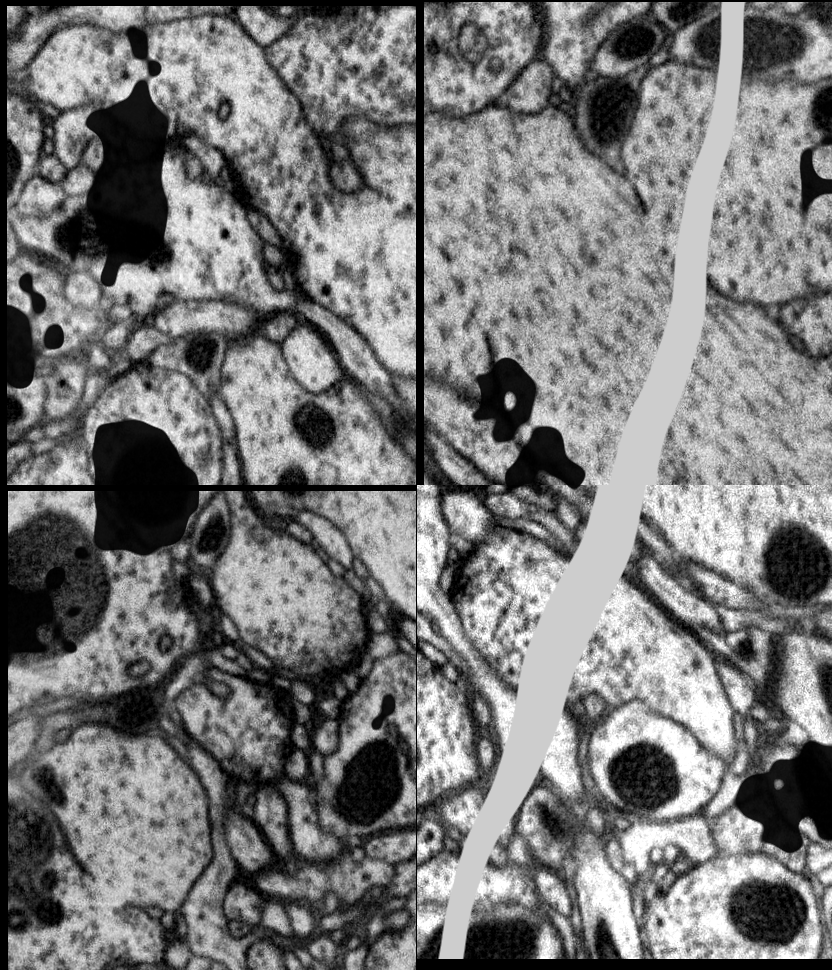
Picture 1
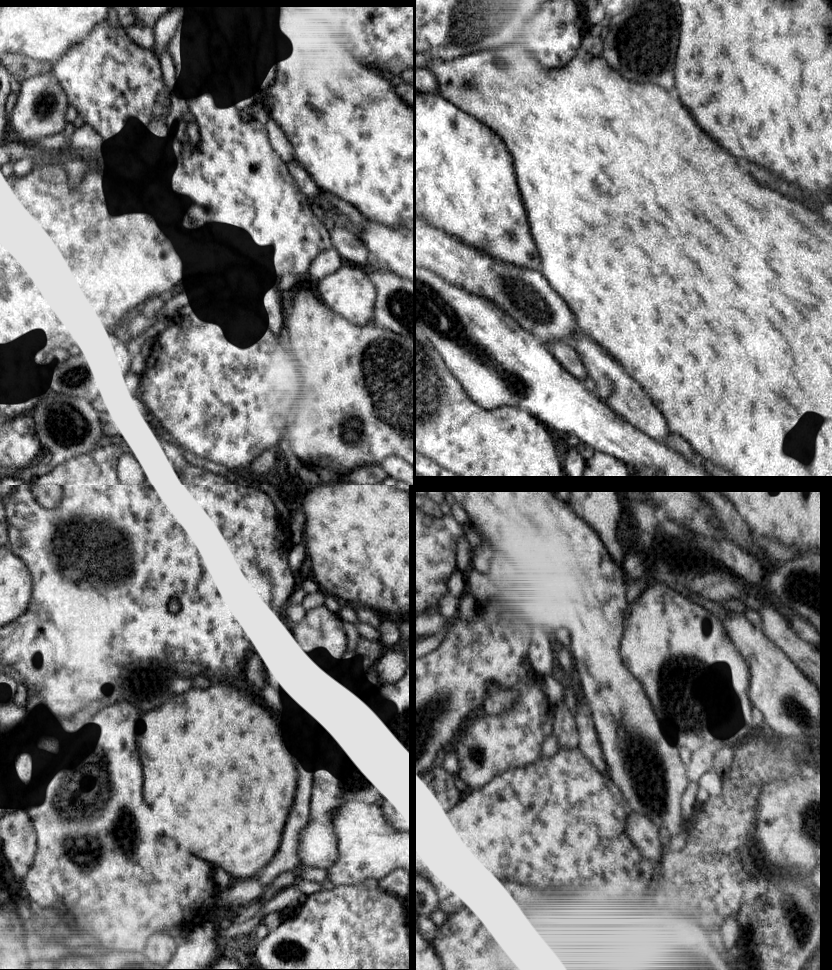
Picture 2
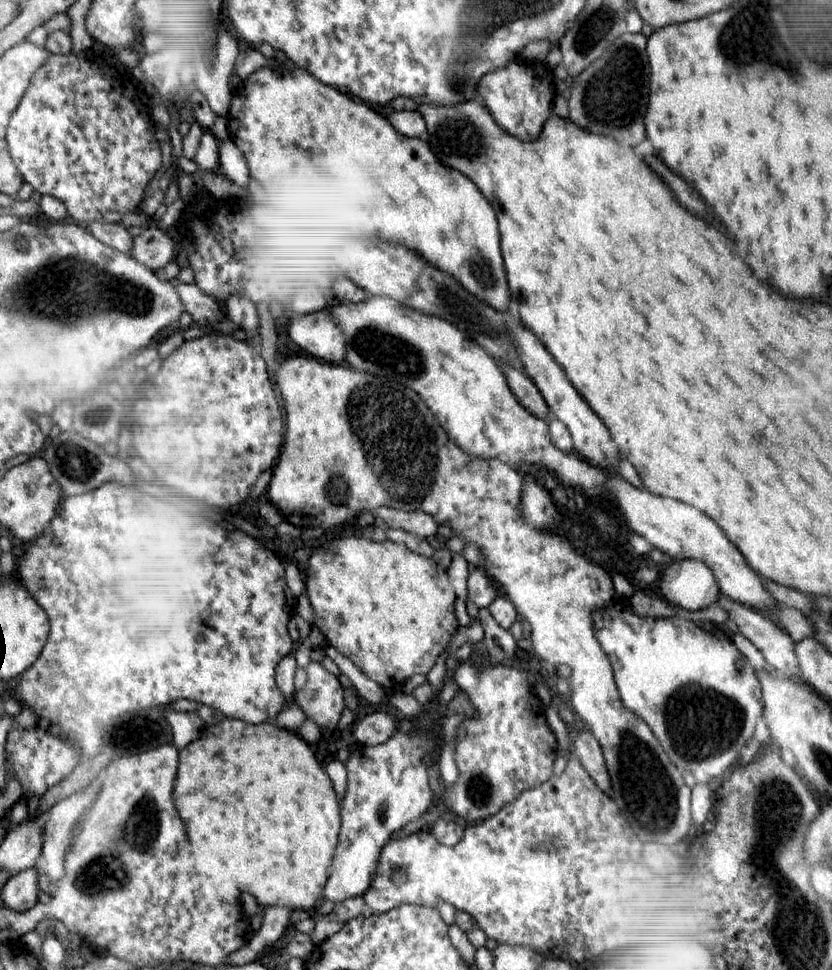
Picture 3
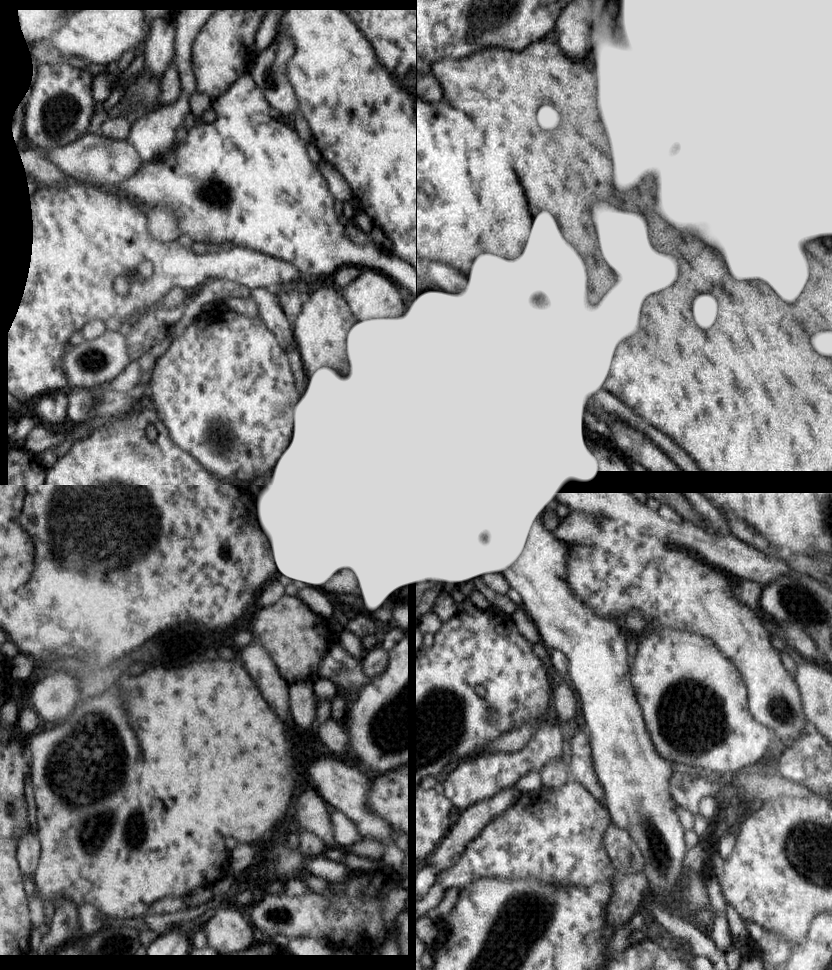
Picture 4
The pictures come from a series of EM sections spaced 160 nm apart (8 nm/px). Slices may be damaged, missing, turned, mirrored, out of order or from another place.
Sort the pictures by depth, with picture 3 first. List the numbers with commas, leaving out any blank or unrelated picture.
3, 2, 4, 1

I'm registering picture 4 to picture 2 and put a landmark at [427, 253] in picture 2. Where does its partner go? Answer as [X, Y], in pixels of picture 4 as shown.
[440, 253]

